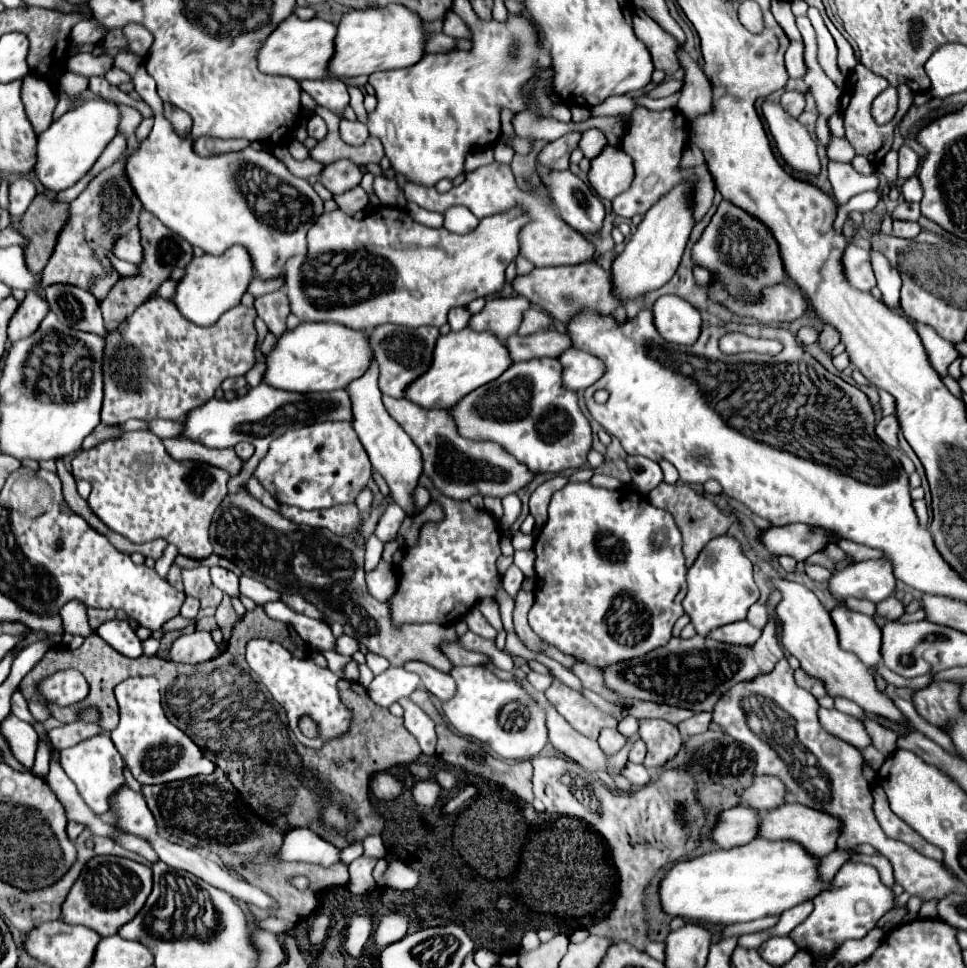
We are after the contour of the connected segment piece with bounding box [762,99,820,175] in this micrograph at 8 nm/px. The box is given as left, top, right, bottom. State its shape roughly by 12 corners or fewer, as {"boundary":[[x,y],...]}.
{"boundary":[[780,103],[762,115],[784,161],[818,175],[816,143]]}

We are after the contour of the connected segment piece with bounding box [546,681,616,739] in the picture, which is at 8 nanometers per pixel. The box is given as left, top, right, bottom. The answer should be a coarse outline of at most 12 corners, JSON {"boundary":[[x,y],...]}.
{"boundary":[[552,681],[546,699],[580,733],[596,739],[616,719]]}

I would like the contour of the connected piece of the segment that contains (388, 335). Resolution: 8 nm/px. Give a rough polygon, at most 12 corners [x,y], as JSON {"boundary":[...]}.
{"boundary":[[436,327],[370,333],[380,391],[404,397],[432,363]]}

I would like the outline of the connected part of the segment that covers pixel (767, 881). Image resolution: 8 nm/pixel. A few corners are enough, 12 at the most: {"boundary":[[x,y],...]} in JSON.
{"boundary":[[796,841],[676,863],[668,915],[732,925],[830,889]]}

